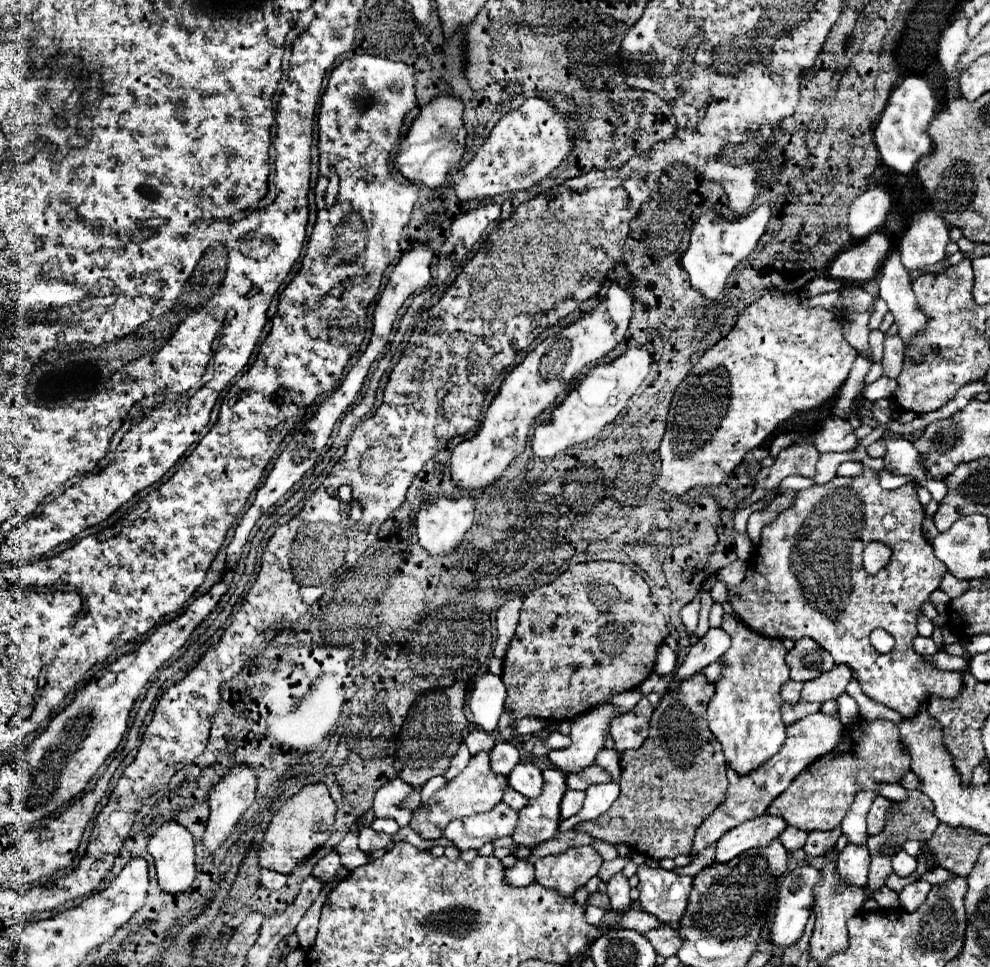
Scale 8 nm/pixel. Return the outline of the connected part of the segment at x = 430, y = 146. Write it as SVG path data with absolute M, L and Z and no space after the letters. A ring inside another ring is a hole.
M438 96L426 108L422 108L420 116L412 122L406 138L398 148L396 166L404 178L428 188L440 188L446 182L448 172L460 166L464 154L464 140L460 138L466 138L462 110L462 102L450 96Z

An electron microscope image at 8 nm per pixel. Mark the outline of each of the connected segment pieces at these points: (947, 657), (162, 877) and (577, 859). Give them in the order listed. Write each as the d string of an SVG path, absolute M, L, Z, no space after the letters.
M942 650L936 656L932 656L932 658L926 656L926 660L932 662L934 666L942 668L942 670L958 670L958 672L964 670L964 668L968 668L968 664L970 664L968 656L952 656L952 654L942 652Z
M168 822L148 842L148 852L154 858L158 884L164 892L176 894L190 890L196 876L194 838L178 822Z
M592 846L568 848L558 856L544 856L536 862L536 882L560 894L574 894L602 866L602 856Z

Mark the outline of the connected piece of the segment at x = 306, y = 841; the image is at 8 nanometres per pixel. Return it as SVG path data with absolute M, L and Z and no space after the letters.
M324 784L304 786L298 794L288 798L286 804L272 818L264 834L264 844L260 850L260 866L266 870L276 870L280 874L292 874L292 870L302 860L312 856L330 838L334 828L334 814L336 804L330 798L330 792Z

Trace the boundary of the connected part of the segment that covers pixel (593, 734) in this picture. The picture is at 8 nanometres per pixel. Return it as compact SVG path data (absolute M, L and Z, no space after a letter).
M602 704L592 712L572 720L572 744L564 750L552 750L548 754L550 762L564 774L580 772L586 766L594 764L596 754L604 748L606 738L610 738L612 720L618 716L618 706Z

